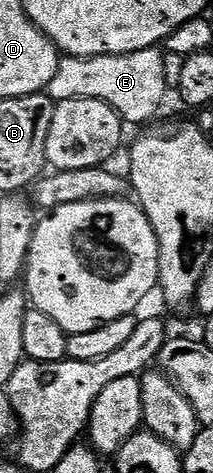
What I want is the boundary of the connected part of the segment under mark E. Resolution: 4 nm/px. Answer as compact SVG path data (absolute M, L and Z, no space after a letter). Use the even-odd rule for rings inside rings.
M159 47L141 49L124 55L98 55L82 59L76 55L60 58L57 73L49 81L46 94L56 103L74 99L105 101L123 118L124 124L147 123L167 99L167 63ZM164 59L164 60L163 60Z

